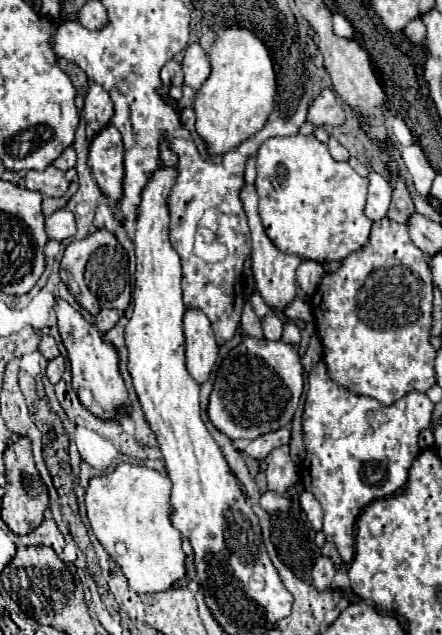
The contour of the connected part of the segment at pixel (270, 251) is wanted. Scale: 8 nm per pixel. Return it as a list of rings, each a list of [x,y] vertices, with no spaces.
[[[244,184],[244,188],[240,190],[240,202],[244,206],[244,212],[248,216],[248,226],[252,232],[252,270],[254,270],[254,278],[256,278],[256,286],[264,298],[264,302],[270,308],[282,310],[286,308],[294,296],[296,296],[296,268],[302,264],[302,258],[296,254],[284,254],[280,252],[272,240],[268,238],[262,220],[258,216],[258,194],[254,184]]]

